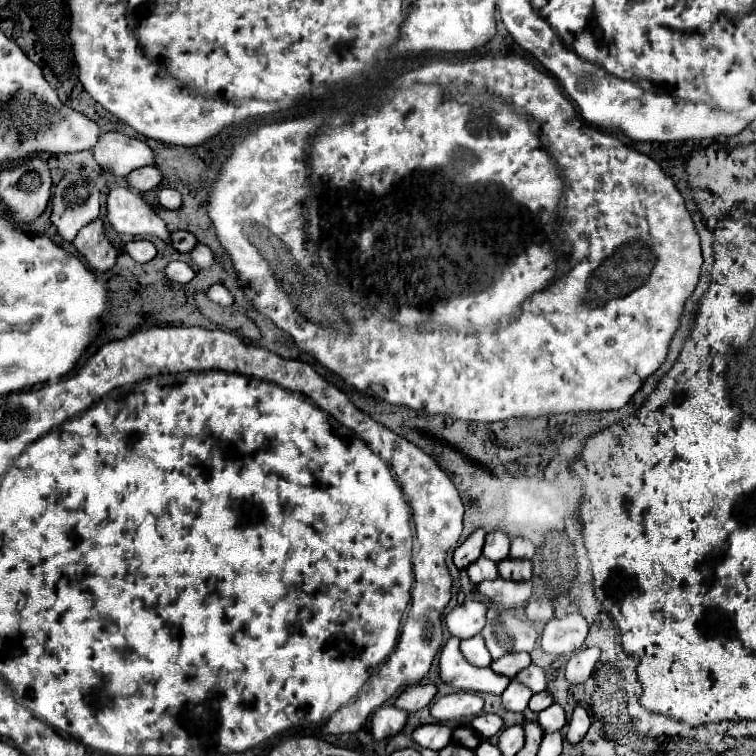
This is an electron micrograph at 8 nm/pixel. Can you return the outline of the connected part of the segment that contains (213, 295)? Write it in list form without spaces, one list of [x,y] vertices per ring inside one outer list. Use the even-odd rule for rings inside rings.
[[[216,283],[208,289],[208,297],[214,301],[214,303],[220,303],[220,305],[232,305],[234,297],[232,293],[222,285],[222,283]]]

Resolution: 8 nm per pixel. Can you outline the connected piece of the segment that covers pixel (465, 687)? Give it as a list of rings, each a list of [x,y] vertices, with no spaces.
[[[450,637],[440,653],[440,677],[444,683],[462,689],[462,691],[486,691],[500,695],[510,679],[504,675],[496,675],[490,667],[480,669],[472,663],[468,663],[460,651],[460,641],[456,637]]]

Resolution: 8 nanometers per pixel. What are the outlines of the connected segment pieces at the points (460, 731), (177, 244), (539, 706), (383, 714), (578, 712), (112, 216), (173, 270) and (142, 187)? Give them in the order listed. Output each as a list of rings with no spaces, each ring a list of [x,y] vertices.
[[[462,725],[462,727],[456,727],[454,733],[452,733],[452,739],[456,743],[462,743],[464,747],[470,747],[470,749],[476,749],[478,743],[480,743],[480,737],[478,733],[470,727],[470,725]]]
[[[174,231],[172,233],[172,247],[180,253],[188,253],[194,249],[194,245],[198,245],[198,239],[194,235],[190,235],[188,231]]]
[[[542,691],[542,693],[534,693],[532,695],[532,699],[530,699],[530,709],[532,711],[536,711],[536,713],[540,713],[540,711],[544,711],[546,707],[550,707],[554,703],[554,699],[552,699],[552,695],[548,693],[548,691]]]
[[[382,705],[374,715],[372,715],[372,733],[376,739],[392,737],[402,731],[404,723],[408,719],[408,713],[402,709],[396,709],[394,705]]]
[[[576,707],[570,717],[570,723],[568,723],[568,741],[578,743],[586,735],[588,727],[590,727],[588,713],[584,711],[584,707]]]
[[[114,187],[108,195],[108,221],[120,235],[146,237],[156,235],[170,243],[170,231],[156,211],[130,187]]]
[[[172,261],[168,267],[166,267],[166,275],[168,279],[176,281],[176,283],[190,283],[194,279],[194,269],[184,263],[184,261]]]
[[[142,167],[142,169],[132,171],[128,175],[130,187],[134,187],[138,191],[150,191],[150,189],[158,187],[162,181],[164,181],[164,177],[162,177],[158,167]]]

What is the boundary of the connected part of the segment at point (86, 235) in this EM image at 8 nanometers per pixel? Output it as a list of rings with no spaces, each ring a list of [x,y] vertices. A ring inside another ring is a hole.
[[[94,219],[86,227],[82,227],[72,243],[84,255],[92,271],[104,273],[116,263],[116,249],[104,233],[102,219]]]

